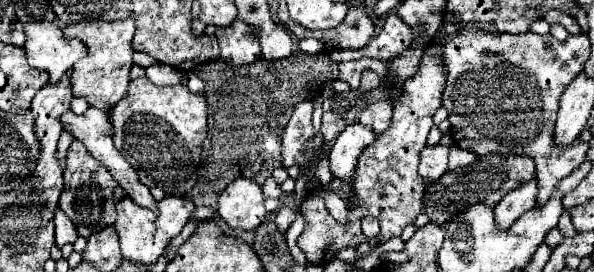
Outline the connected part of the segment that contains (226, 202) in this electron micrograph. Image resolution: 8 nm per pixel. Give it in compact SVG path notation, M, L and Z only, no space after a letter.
M238 178L218 198L218 216L232 228L254 230L266 218L264 194L250 178Z

